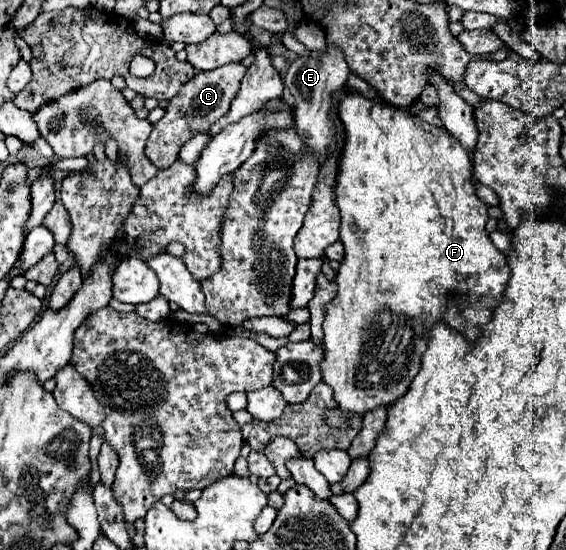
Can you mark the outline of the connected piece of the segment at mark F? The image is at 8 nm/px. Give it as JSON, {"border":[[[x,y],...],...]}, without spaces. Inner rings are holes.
{"border":[[[357,93],[343,97],[339,105],[339,117],[347,131],[347,141],[343,147],[343,157],[341,157],[341,167],[339,167],[339,177],[337,177],[337,187],[335,187],[337,207],[341,211],[341,241],[345,245],[345,259],[341,261],[339,271],[337,271],[337,281],[335,281],[339,287],[337,297],[327,305],[327,319],[323,323],[325,359],[323,359],[321,369],[323,369],[323,381],[329,387],[333,387],[333,395],[337,401],[337,409],[327,411],[327,423],[341,429],[345,427],[347,415],[351,413],[363,415],[369,409],[395,403],[399,397],[403,397],[403,393],[407,393],[413,377],[421,369],[421,357],[427,349],[429,333],[435,323],[447,323],[451,329],[463,333],[469,341],[477,341],[483,335],[481,327],[491,321],[495,309],[499,307],[499,301],[503,299],[503,293],[509,281],[509,265],[507,265],[507,257],[499,253],[499,249],[491,243],[485,231],[487,205],[475,195],[469,155],[455,137],[451,137],[445,129],[439,129],[421,121],[417,115],[409,115],[391,105],[365,99],[363,95],[357,95]]]}

